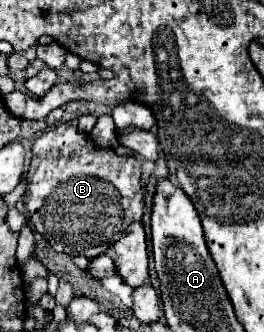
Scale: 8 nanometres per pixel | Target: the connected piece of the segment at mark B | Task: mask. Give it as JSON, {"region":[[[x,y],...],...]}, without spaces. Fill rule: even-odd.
{"region":[[[76,119],[56,125],[54,129],[36,137],[32,145],[32,161],[28,169],[28,187],[22,195],[22,203],[30,213],[34,229],[52,245],[54,251],[68,255],[84,255],[94,259],[108,251],[112,243],[124,235],[130,223],[142,219],[144,199],[140,181],[140,163],[130,155],[116,155],[114,149],[98,147],[90,135],[80,133]]]}

